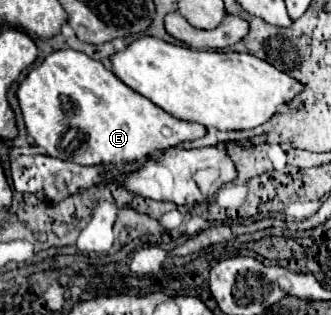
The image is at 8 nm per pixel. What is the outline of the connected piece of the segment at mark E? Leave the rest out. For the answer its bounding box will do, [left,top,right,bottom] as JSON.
[17,50,207,166]

